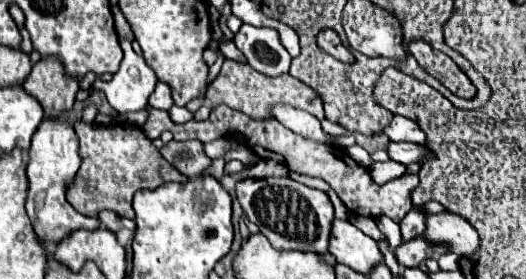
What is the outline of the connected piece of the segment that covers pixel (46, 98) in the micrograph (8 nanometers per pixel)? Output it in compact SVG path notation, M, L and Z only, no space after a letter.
M40 58L22 86L42 104L46 116L60 116L72 108L80 80L68 78L56 58Z

